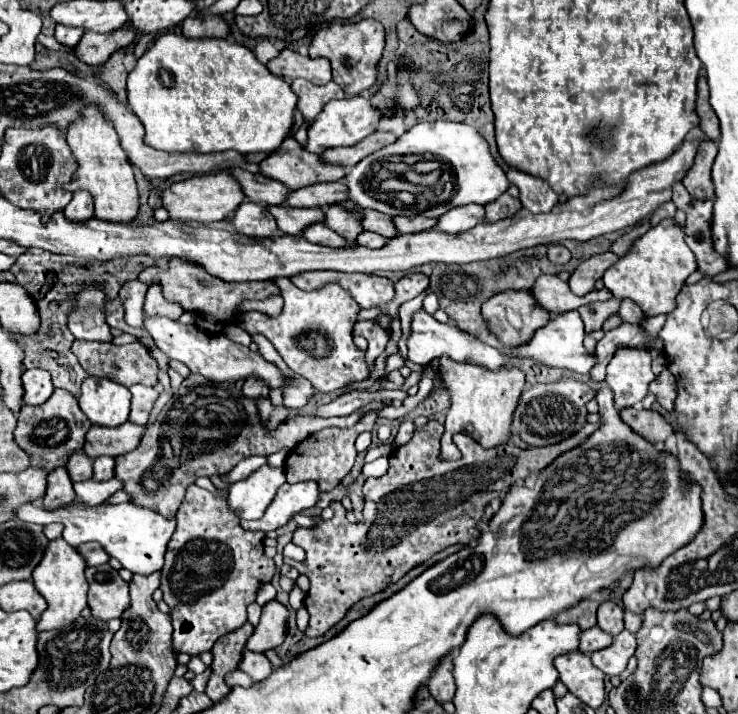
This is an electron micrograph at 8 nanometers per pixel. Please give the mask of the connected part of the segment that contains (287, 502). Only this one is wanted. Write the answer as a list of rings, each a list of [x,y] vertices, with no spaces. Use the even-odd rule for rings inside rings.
[[[307,482],[307,484],[283,484],[277,490],[269,508],[265,510],[263,518],[241,520],[241,524],[247,530],[263,530],[263,532],[277,530],[277,528],[285,526],[295,514],[315,506],[317,498],[319,498],[319,490],[311,482]]]

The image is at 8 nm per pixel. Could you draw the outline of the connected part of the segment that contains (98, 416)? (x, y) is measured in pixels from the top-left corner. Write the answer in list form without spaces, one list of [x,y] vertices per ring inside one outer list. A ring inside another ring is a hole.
[[[89,376],[81,384],[79,406],[93,424],[99,426],[121,426],[129,420],[131,392],[109,380]]]

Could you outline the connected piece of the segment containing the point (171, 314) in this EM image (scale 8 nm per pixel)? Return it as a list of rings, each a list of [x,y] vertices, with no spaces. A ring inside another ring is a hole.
[[[153,284],[147,292],[147,298],[145,298],[145,314],[147,316],[167,316],[167,318],[173,318],[177,320],[185,310],[179,308],[179,304],[175,302],[169,302],[163,298],[163,292],[159,288],[159,284]]]

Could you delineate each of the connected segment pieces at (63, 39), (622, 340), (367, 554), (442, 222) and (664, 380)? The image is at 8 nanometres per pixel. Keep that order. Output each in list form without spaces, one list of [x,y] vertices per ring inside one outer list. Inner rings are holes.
[[[57,24],[57,28],[55,28],[55,38],[61,42],[61,44],[65,44],[65,46],[77,46],[79,44],[79,40],[81,40],[81,36],[83,36],[83,28],[73,28],[73,26],[63,26],[63,24]]]
[[[621,324],[615,330],[609,330],[603,336],[603,340],[599,340],[599,344],[597,344],[595,352],[599,356],[599,364],[591,370],[591,378],[595,382],[603,382],[605,366],[615,356],[615,352],[619,348],[639,348],[639,344],[643,340],[645,340],[645,332],[637,324]]]
[[[431,420],[423,428],[415,428],[415,434],[409,440],[409,444],[393,450],[395,454],[391,454],[389,460],[397,460],[397,462],[391,462],[391,464],[395,464],[395,468],[389,468],[389,472],[381,478],[369,478],[365,481],[363,485],[365,522],[351,524],[347,520],[347,516],[343,514],[341,504],[335,502],[335,504],[331,504],[331,508],[335,510],[335,516],[331,520],[315,518],[315,520],[319,520],[317,528],[311,528],[311,530],[297,528],[295,530],[293,544],[301,546],[307,556],[305,556],[305,562],[285,558],[285,564],[297,568],[311,582],[309,594],[305,596],[305,608],[311,616],[305,634],[309,638],[323,636],[337,622],[341,622],[345,612],[361,598],[367,598],[367,596],[373,596],[373,594],[385,590],[391,582],[401,580],[409,570],[427,562],[431,556],[435,556],[437,552],[441,552],[453,544],[467,546],[471,542],[469,530],[477,528],[477,524],[485,512],[485,506],[491,500],[505,496],[507,490],[517,480],[525,480],[527,476],[537,476],[557,456],[579,446],[597,428],[599,428],[599,424],[585,424],[585,428],[581,432],[577,432],[577,436],[571,436],[571,438],[567,438],[559,444],[547,446],[547,448],[527,448],[527,450],[521,450],[517,446],[509,446],[509,444],[501,444],[497,448],[487,450],[471,438],[463,438],[463,452],[461,452],[459,460],[441,460],[439,458],[439,454],[441,454],[439,438],[443,434],[443,426],[439,422]]]
[[[467,204],[459,208],[451,208],[443,214],[437,222],[437,228],[443,232],[463,232],[483,222],[483,206],[481,204]]]
[[[667,368],[649,384],[649,392],[655,394],[657,402],[659,402],[663,408],[669,408],[669,412],[675,410],[677,384],[675,384],[675,376],[671,376],[671,372],[669,372]]]

